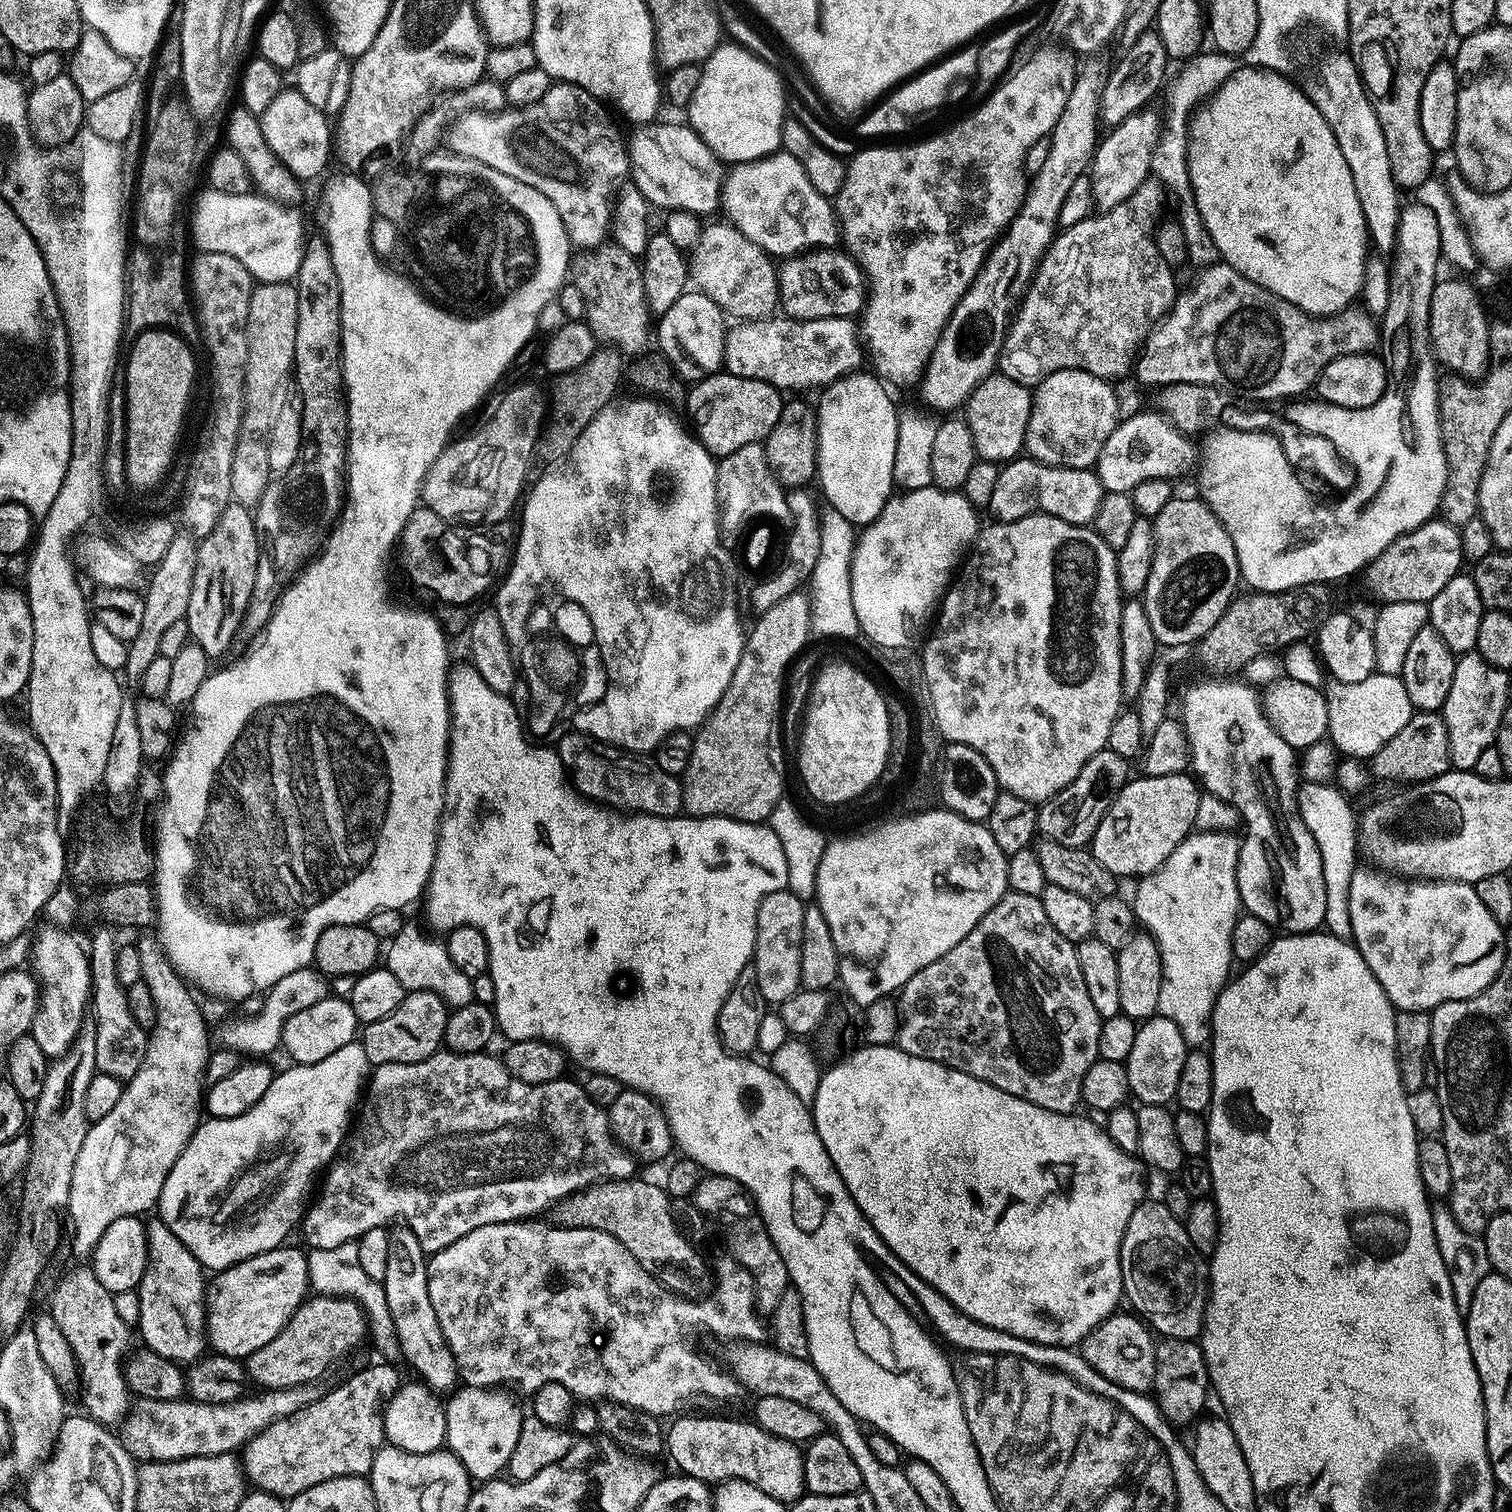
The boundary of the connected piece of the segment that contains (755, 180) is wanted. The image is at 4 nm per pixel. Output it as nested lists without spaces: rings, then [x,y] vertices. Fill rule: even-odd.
[[[783,150],[749,164],[731,165],[720,185],[719,207],[728,215],[727,223],[773,258],[831,248],[838,240],[833,201],[810,186],[798,158],[790,158]]]

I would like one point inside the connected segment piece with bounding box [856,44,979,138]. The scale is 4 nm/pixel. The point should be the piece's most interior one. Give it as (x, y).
(924, 92)

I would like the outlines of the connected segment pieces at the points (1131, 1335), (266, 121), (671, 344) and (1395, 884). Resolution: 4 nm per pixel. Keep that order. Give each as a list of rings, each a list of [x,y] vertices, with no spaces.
[[[1135,1314],[1120,1315],[1109,1316],[1083,1340],[1084,1360],[1102,1379],[1117,1384],[1117,1389],[1139,1394],[1151,1393],[1156,1369],[1153,1333],[1141,1317]]]
[[[282,90],[259,117],[266,146],[274,150],[276,157],[286,166],[286,170],[296,175],[297,180],[307,182],[315,176],[325,175],[324,167],[334,150],[334,132],[325,112],[318,110],[318,106],[310,106],[300,92]]]
[[[685,290],[659,317],[654,328],[654,336],[660,339],[659,351],[665,356],[677,373],[683,374],[688,368],[688,360],[697,368],[697,373],[711,374],[721,371],[724,362],[724,333],[726,331],[725,313],[706,293],[699,290]]]
[[[1372,866],[1363,867],[1357,867],[1350,878],[1349,912],[1350,923],[1353,926],[1352,940],[1355,943],[1356,949],[1362,954],[1366,966],[1370,966],[1372,976],[1378,978],[1380,990],[1388,995],[1393,1008],[1402,1012],[1428,1012],[1442,1002],[1468,1000],[1469,997],[1476,996],[1477,993],[1484,990],[1486,986],[1490,986],[1490,982],[1494,982],[1494,978],[1504,965],[1504,941],[1506,933],[1504,933],[1505,929],[1502,925],[1494,918],[1494,914],[1490,914],[1490,910],[1486,910],[1486,906],[1482,906],[1476,889],[1471,883],[1425,882],[1419,878],[1401,878],[1395,874],[1381,872]]]

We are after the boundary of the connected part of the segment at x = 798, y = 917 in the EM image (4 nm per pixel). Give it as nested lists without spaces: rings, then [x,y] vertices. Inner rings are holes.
[[[789,890],[770,892],[760,899],[756,914],[756,941],[750,962],[754,966],[758,990],[762,990],[765,1005],[778,1006],[801,991],[802,918],[805,907],[805,901]]]

